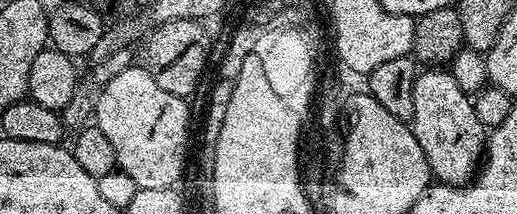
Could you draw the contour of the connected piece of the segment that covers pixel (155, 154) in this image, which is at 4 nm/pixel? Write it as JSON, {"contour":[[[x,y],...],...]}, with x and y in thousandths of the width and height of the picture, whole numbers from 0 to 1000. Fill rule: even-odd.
{"contour":[[[257,299],[228,336],[211,383],[199,388],[193,444],[182,458],[184,584],[205,617],[213,673],[221,692],[221,729],[230,790],[244,804],[244,822],[259,836],[275,888],[282,879],[335,879],[340,846],[356,813],[356,734],[364,720],[362,514],[366,481],[354,458],[337,449],[329,430],[306,411],[298,393],[298,355],[271,299]]]}

